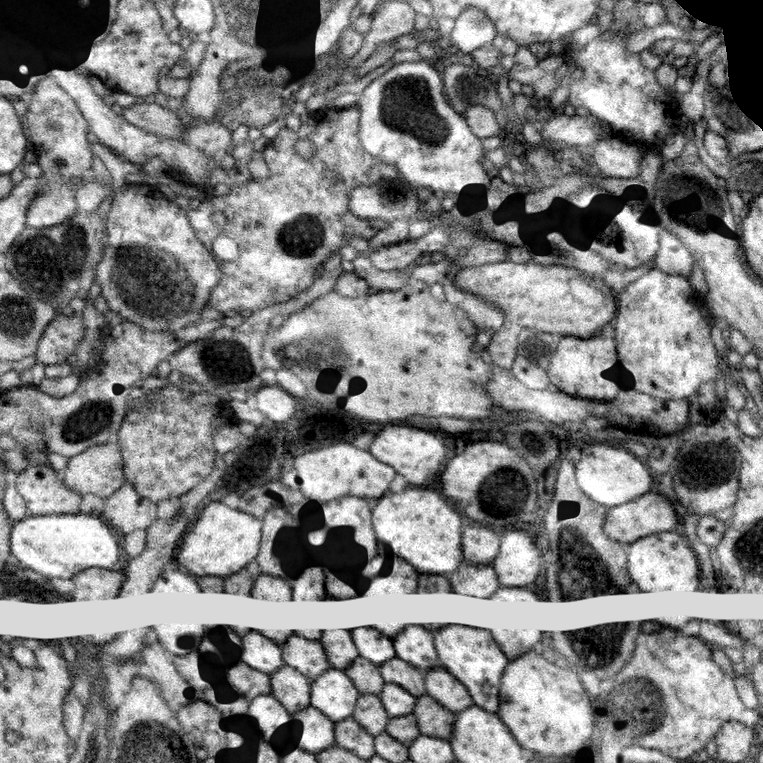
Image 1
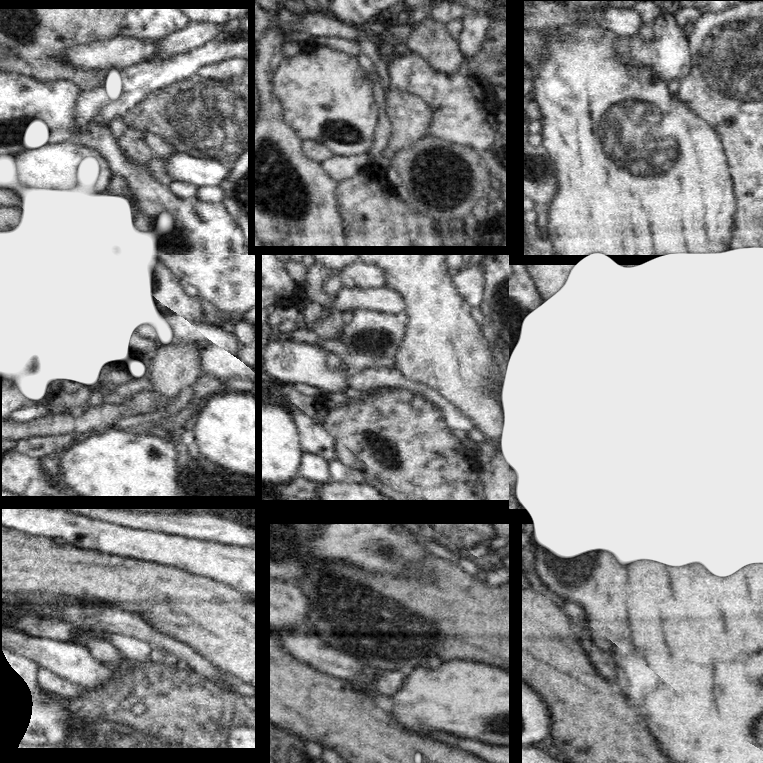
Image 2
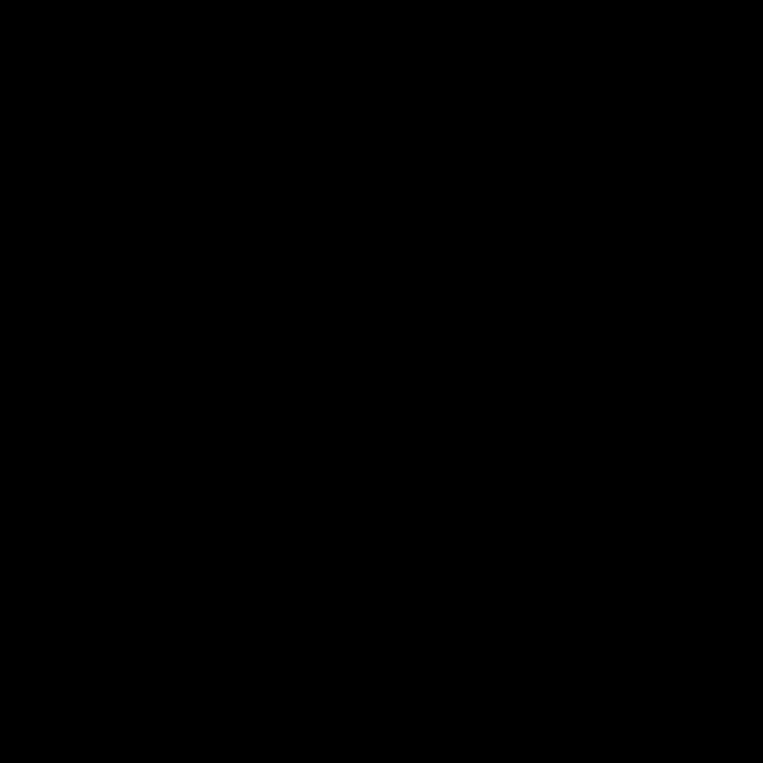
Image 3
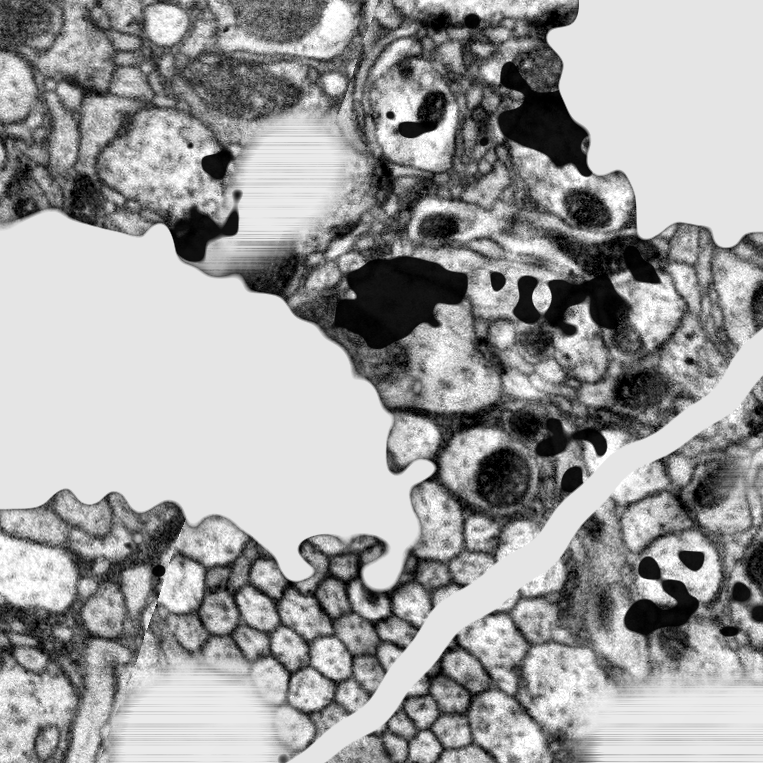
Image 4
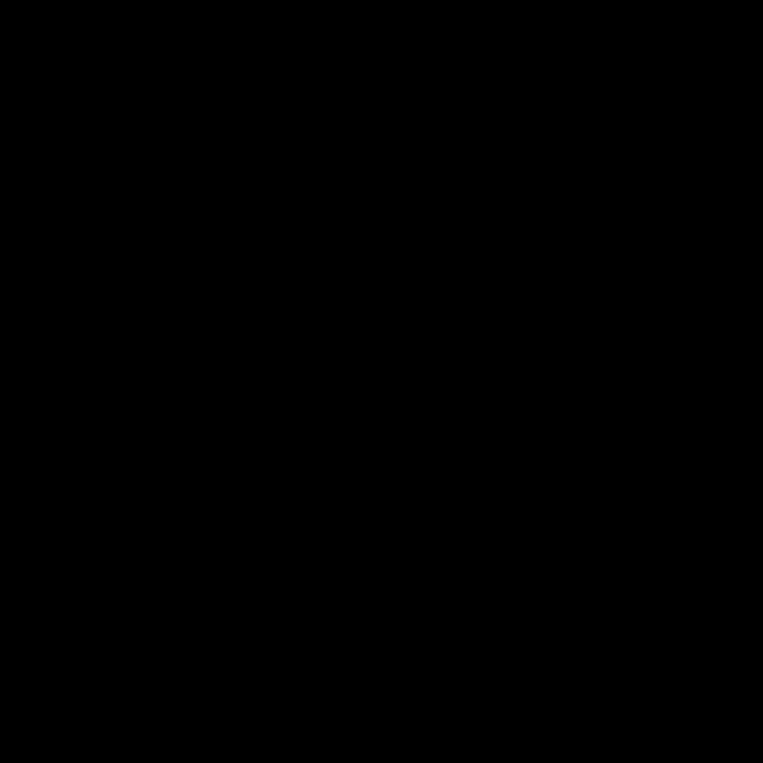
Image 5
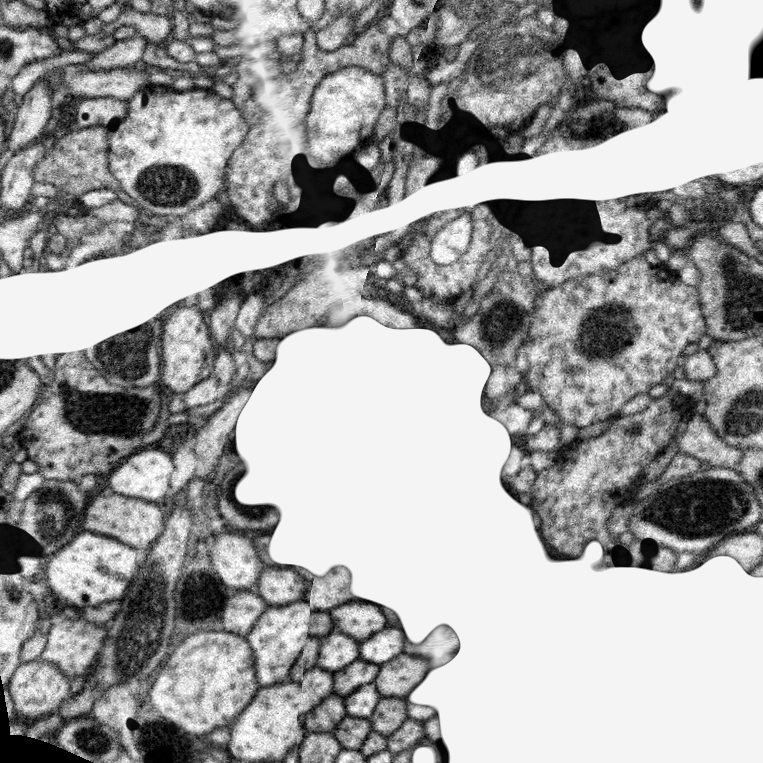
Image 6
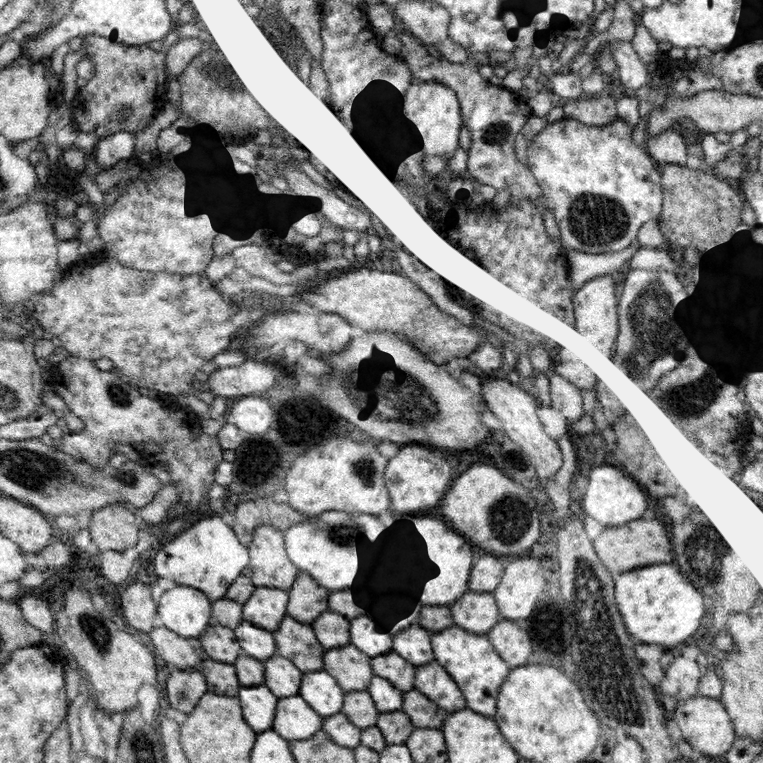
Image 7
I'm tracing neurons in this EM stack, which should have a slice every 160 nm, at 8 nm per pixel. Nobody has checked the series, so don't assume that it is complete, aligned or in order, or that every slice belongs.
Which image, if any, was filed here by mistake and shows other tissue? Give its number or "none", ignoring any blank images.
2

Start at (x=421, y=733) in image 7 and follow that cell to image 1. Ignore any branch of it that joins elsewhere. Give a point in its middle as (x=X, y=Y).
(x=430, y=753)

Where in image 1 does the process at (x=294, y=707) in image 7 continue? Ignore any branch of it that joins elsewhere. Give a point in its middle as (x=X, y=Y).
(x=311, y=731)

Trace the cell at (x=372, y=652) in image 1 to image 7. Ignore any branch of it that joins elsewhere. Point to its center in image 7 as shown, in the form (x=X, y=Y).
(x=374, y=641)

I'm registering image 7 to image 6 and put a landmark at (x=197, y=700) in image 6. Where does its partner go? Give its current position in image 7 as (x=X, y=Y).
(x=550, y=735)

